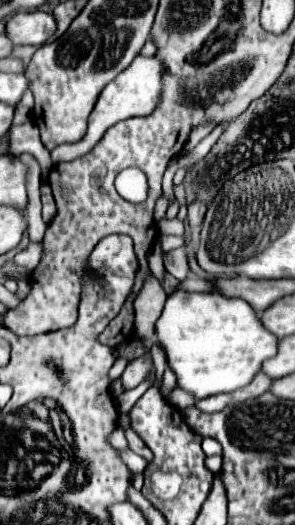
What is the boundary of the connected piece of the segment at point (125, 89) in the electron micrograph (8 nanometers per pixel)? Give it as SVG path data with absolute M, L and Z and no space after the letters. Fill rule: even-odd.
M137 56L131 66L127 70L123 70L113 82L109 82L109 86L99 94L99 100L89 116L89 128L87 128L87 134L83 136L81 142L75 142L75 144L63 144L61 148L55 148L51 152L51 160L53 164L61 162L61 160L75 160L87 152L93 150L93 146L99 142L99 138L105 134L107 128L111 128L113 124L121 122L121 120L127 120L127 118L133 118L133 116L147 116L153 112L153 108L157 106L159 102L159 96L161 96L161 76L163 76L165 68L163 68L163 62L155 60L155 58L143 58L143 56Z

